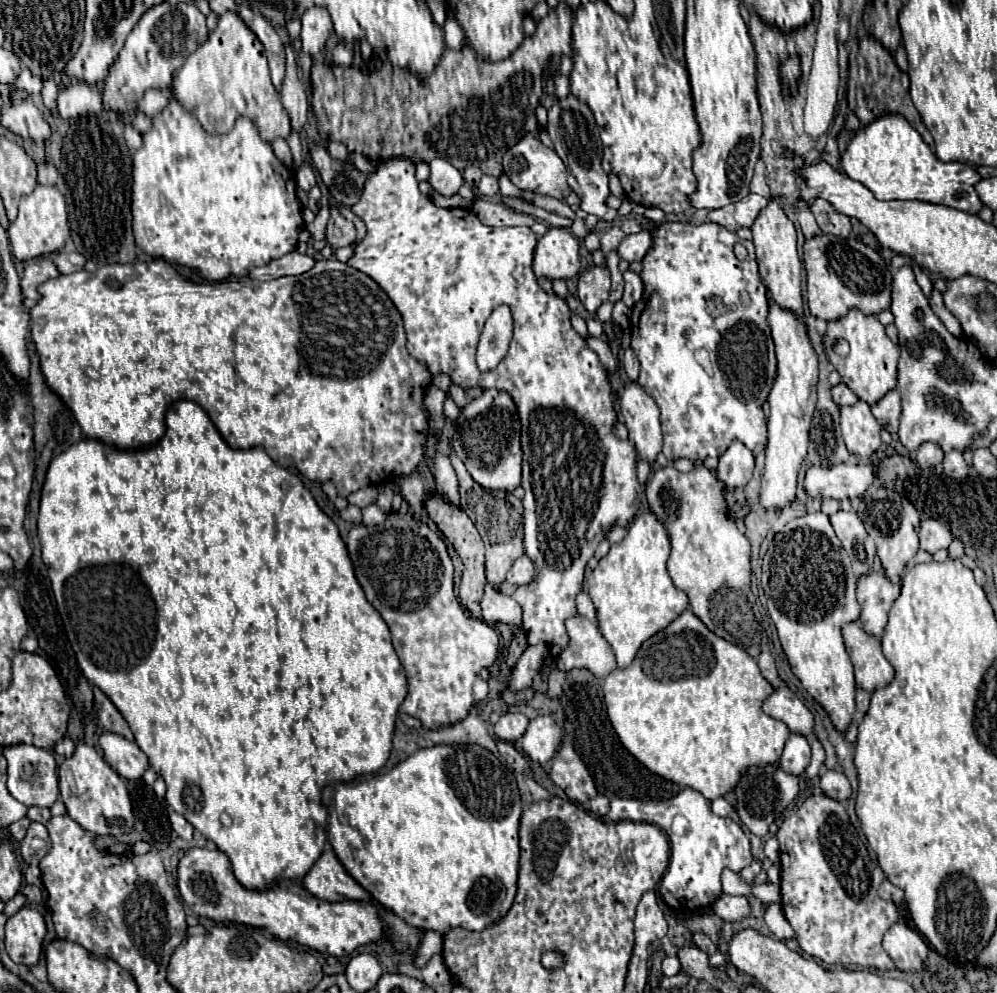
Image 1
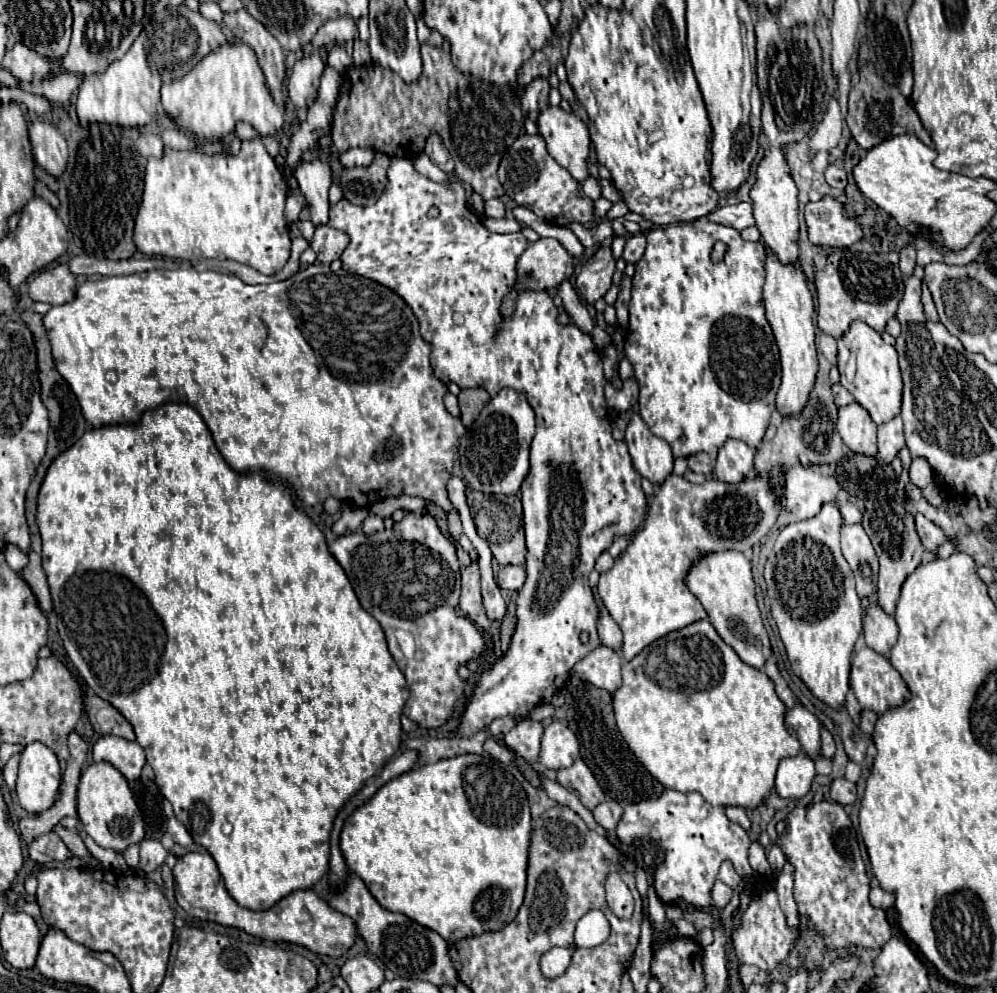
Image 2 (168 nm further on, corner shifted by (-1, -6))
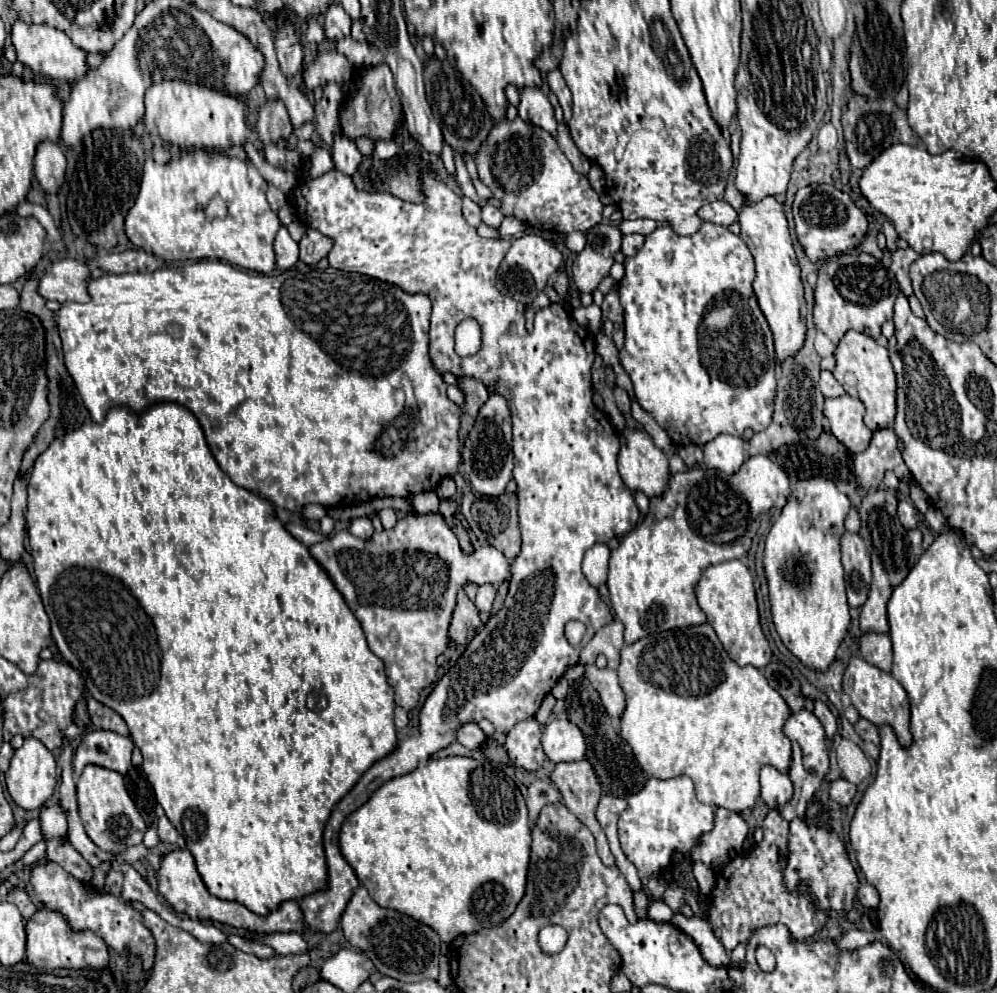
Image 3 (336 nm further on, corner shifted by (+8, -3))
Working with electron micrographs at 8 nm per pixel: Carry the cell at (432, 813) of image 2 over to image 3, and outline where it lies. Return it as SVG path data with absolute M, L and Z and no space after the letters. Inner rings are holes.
M470 757L430 759L428 765L418 767L416 771L412 771L408 775L390 779L370 797L370 801L366 801L366 805L362 805L358 811L354 811L344 821L342 831L340 831L342 855L354 867L360 883L368 889L370 897L374 897L374 901L382 907L406 913L406 915L414 917L416 921L422 921L424 925L432 927L440 935L442 943L450 943L458 935L476 933L476 931L486 929L486 927L496 927L514 913L516 905L520 903L520 899L524 897L524 891L526 891L526 875L528 875L528 863L530 863L530 843L532 843L532 839L530 839L530 827L528 827L528 809L526 809L524 797L518 791L518 787L514 785L514 781L504 771L502 771L502 777L500 777L498 769L494 769L490 763L482 763L482 761L476 761L476 759L470 759Z

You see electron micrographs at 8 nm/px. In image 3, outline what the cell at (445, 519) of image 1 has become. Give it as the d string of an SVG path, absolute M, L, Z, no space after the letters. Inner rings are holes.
M460 589L456 609L452 615L452 623L450 623L450 637L456 641L456 645L466 645L478 627L480 627L478 609L468 599L464 589Z

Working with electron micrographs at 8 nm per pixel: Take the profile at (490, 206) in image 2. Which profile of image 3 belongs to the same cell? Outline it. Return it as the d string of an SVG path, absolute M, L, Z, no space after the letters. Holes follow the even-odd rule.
M484 205L482 207L482 223L488 227L500 227L504 215L500 213L500 209L492 207L492 205Z

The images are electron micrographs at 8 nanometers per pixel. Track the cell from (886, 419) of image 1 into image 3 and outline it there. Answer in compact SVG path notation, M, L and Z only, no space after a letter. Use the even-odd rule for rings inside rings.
M878 429L872 435L872 443L864 453L854 455L854 477L862 489L878 487L886 471L894 471L901 481L911 480L912 476L901 452L896 447L896 433L892 429Z

